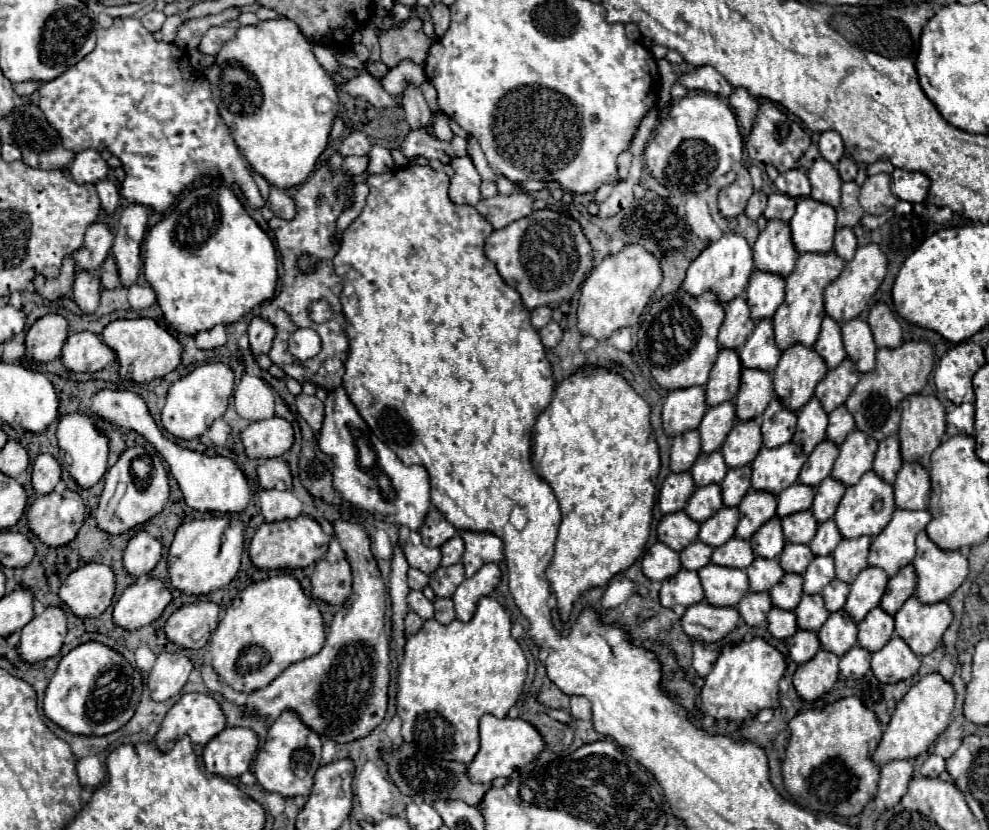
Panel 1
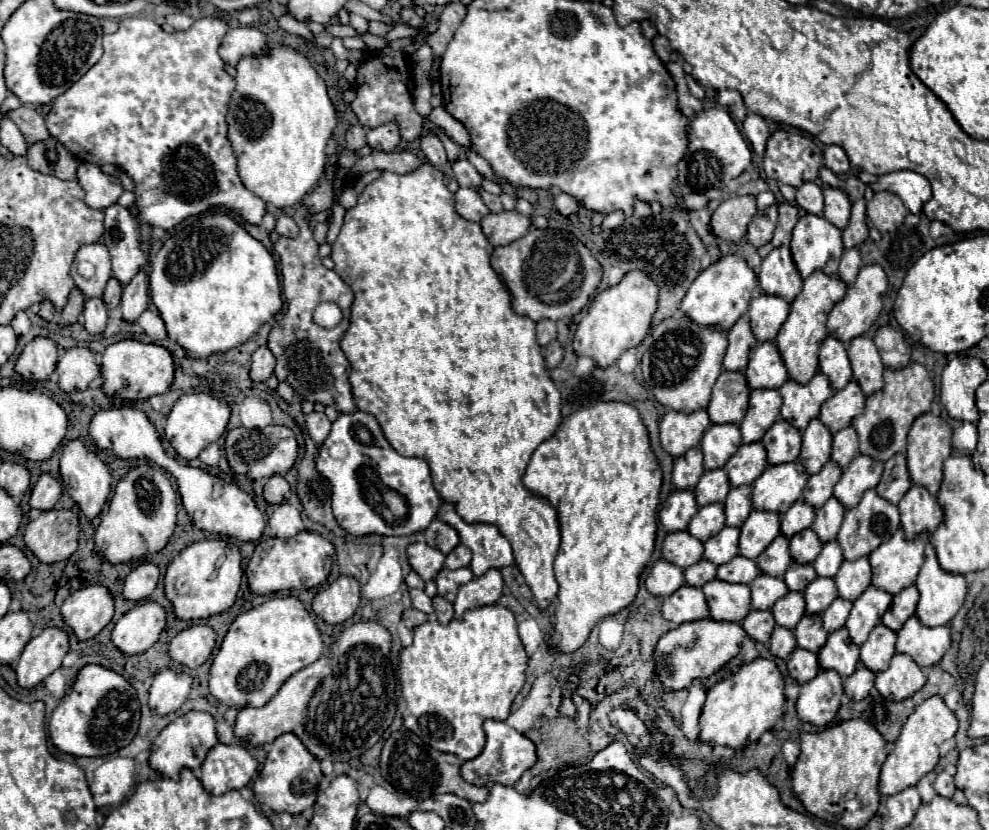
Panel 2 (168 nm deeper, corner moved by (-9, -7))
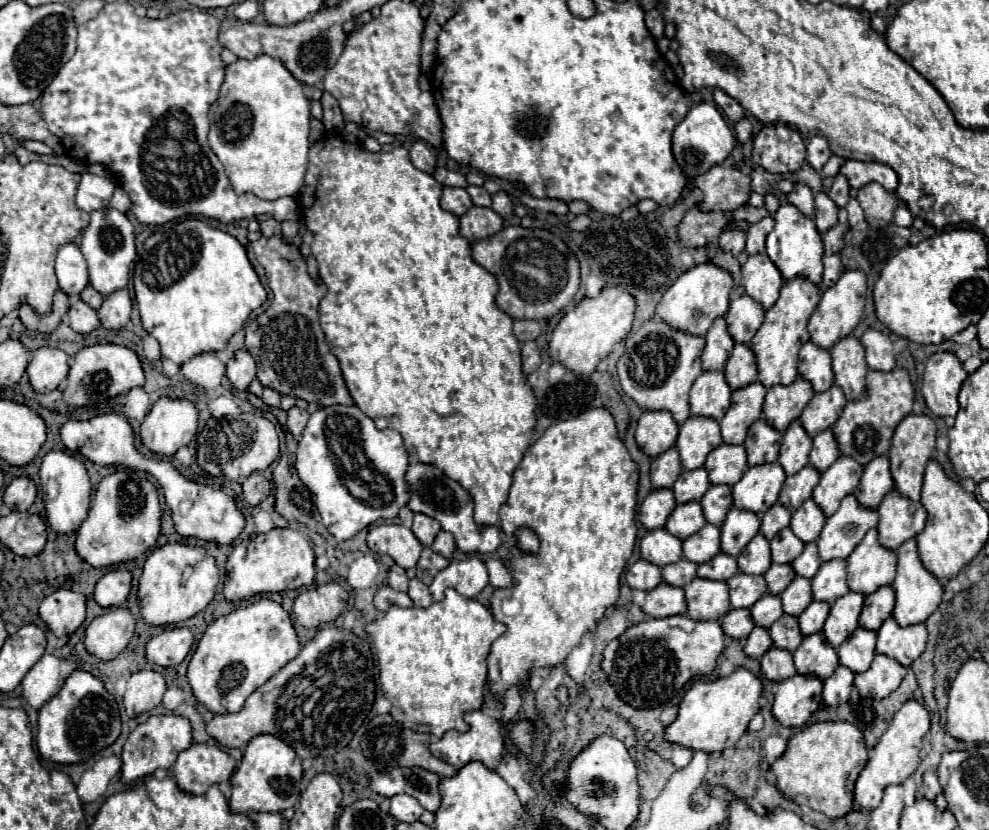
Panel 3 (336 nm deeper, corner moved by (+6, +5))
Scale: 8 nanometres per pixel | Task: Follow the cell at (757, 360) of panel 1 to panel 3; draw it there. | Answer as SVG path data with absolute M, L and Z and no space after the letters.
M739 343L735 345L735 349L725 365L725 381L731 391L757 381L755 355L747 345L739 345Z

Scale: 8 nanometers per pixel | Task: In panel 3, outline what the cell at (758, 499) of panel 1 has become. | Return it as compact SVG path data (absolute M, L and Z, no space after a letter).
M731 509L721 525L721 551L737 557L743 547L759 533L759 519L755 513Z

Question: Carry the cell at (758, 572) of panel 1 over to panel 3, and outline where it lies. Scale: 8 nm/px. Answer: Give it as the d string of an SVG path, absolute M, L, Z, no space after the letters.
M737 573L727 581L727 585L729 585L731 609L749 609L757 599L761 599L767 593L763 575Z

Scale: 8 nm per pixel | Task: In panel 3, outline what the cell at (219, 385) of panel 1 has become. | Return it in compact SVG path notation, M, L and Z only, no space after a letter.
M161 397L141 423L141 443L157 455L175 455L197 435L197 409L189 401Z

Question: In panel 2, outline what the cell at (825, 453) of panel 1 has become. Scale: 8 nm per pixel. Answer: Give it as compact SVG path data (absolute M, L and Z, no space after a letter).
M828 461L818 473L808 479L804 487L804 501L808 501L812 507L824 505L832 497L832 489L840 479L840 473L840 465L836 461Z

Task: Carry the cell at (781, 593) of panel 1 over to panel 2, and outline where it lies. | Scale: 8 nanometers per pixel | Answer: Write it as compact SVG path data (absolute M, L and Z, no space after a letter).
M788 591L776 605L772 607L772 615L776 617L778 625L784 625L788 629L794 629L800 617L806 611L806 601L802 591Z

